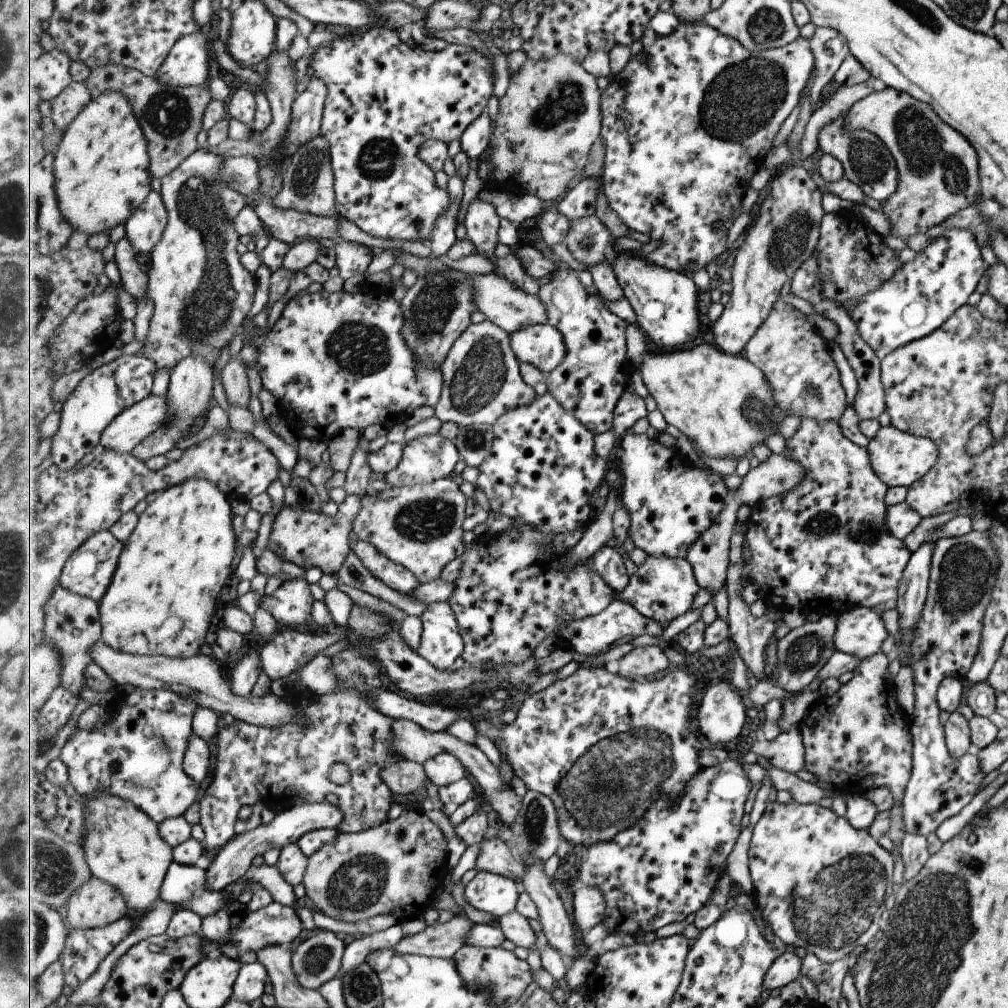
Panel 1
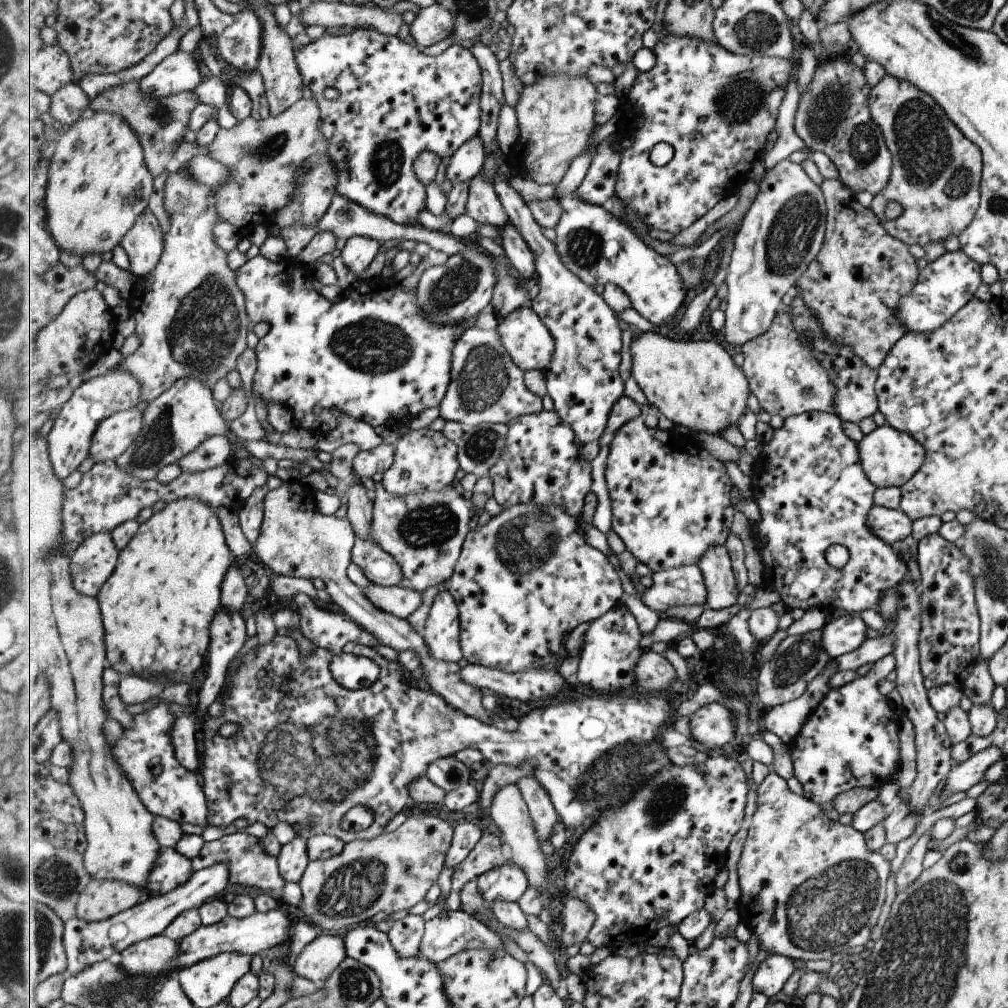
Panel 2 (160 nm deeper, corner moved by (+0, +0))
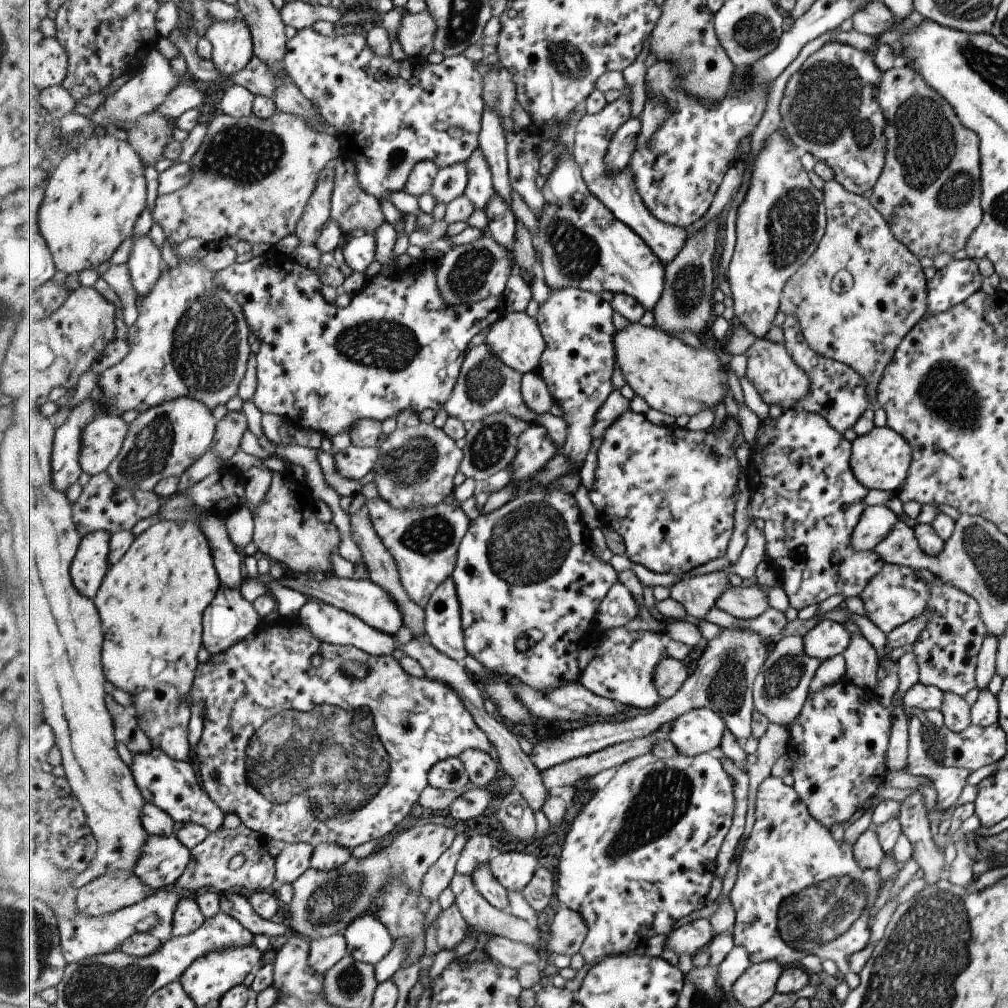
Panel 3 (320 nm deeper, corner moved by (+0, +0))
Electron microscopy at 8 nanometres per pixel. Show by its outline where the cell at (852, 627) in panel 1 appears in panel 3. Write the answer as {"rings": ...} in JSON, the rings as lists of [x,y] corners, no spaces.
{"rings":[[[830,620],[819,621],[808,630],[803,638],[805,653],[820,661],[841,655],[850,642],[850,633],[841,623]]]}

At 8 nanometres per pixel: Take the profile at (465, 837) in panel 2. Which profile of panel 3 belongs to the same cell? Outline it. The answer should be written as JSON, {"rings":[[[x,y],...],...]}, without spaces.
{"rings":[[[464,833],[459,834],[451,848],[430,868],[422,882],[421,895],[428,898],[431,904],[427,912],[427,926],[435,918],[439,918],[442,912],[441,906],[439,906],[439,898],[450,887],[454,876],[458,873],[458,860],[468,840],[469,838],[466,838]]]}

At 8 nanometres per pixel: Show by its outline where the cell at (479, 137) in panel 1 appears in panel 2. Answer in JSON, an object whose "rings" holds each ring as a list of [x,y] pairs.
{"rings":[[[480,136],[475,137],[454,154],[447,162],[445,179],[452,188],[459,183],[467,183],[482,172],[486,161],[487,151]]]}

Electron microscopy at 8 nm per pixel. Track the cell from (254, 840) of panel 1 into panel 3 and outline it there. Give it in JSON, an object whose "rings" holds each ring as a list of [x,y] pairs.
{"rings":[[[167,888],[154,891],[150,897],[141,902],[102,917],[83,918],[83,916],[73,915],[58,917],[62,949],[63,954],[66,955],[67,964],[113,952],[137,933],[151,933],[161,942],[167,942],[173,938],[174,914],[180,900],[177,892],[170,892]]]}

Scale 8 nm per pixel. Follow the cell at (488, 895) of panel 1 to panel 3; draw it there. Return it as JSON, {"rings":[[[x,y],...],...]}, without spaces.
{"rings":[[[508,851],[496,853],[490,865],[507,890],[525,890],[535,876],[539,858],[535,854]]]}

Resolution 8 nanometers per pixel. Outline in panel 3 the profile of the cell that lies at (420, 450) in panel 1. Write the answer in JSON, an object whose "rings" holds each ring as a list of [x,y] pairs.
{"rings":[[[434,422],[396,428],[390,435],[382,437],[379,446],[382,457],[373,470],[373,482],[387,502],[396,508],[409,508],[419,502],[434,507],[452,500],[456,489],[453,478],[461,469],[464,450]]]}

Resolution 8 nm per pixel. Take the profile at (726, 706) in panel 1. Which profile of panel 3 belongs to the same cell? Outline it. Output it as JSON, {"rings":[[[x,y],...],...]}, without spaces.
{"rings":[[[693,709],[672,722],[668,740],[682,755],[694,757],[721,746],[727,729],[725,719],[718,712]]]}

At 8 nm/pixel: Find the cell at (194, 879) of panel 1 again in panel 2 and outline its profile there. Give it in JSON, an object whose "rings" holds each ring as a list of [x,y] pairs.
{"rings":[[[163,847],[157,865],[149,876],[148,889],[162,895],[185,884],[194,873],[192,860],[175,847]]]}

